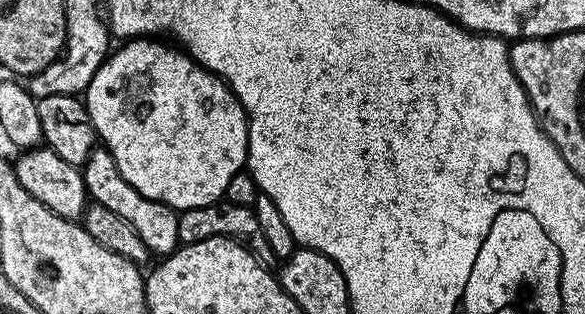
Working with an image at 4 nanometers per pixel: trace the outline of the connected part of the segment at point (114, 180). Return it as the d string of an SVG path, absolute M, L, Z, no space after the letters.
M95 146L88 161L81 168L81 173L82 179L86 183L87 196L93 202L112 209L112 213L124 217L124 221L128 221L128 225L132 225L132 229L136 229L136 233L140 233L140 241L144 241L144 245L148 245L151 253L158 257L165 257L178 250L180 246L178 241L179 212L175 208L169 207L167 203L149 199L136 189L132 189L132 185L128 185L128 181L124 181L124 177L118 172L112 153L105 147Z

